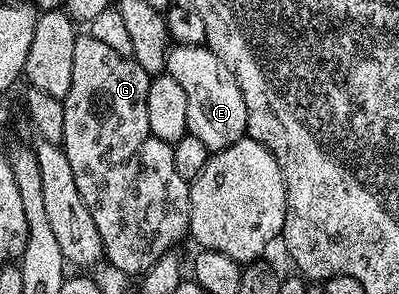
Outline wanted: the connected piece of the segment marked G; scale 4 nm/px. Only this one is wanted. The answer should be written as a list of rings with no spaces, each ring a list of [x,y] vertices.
[[[82,32],[76,37],[76,48],[72,59],[72,88],[68,88],[68,96],[62,99],[64,136],[60,145],[62,151],[68,156],[68,164],[72,164],[72,176],[76,180],[76,188],[80,192],[84,204],[88,204],[88,212],[92,212],[96,232],[100,232],[105,261],[129,276],[145,274],[148,268],[152,268],[152,264],[156,264],[156,260],[160,260],[160,256],[171,253],[175,249],[174,245],[182,237],[185,239],[190,232],[190,188],[187,179],[182,178],[180,172],[176,172],[173,145],[157,138],[152,132],[152,128],[148,128],[148,88],[151,77],[151,74],[140,68],[140,64],[134,57],[115,52],[112,48],[107,48],[101,40],[96,40],[96,36],[92,36],[89,32]]]

